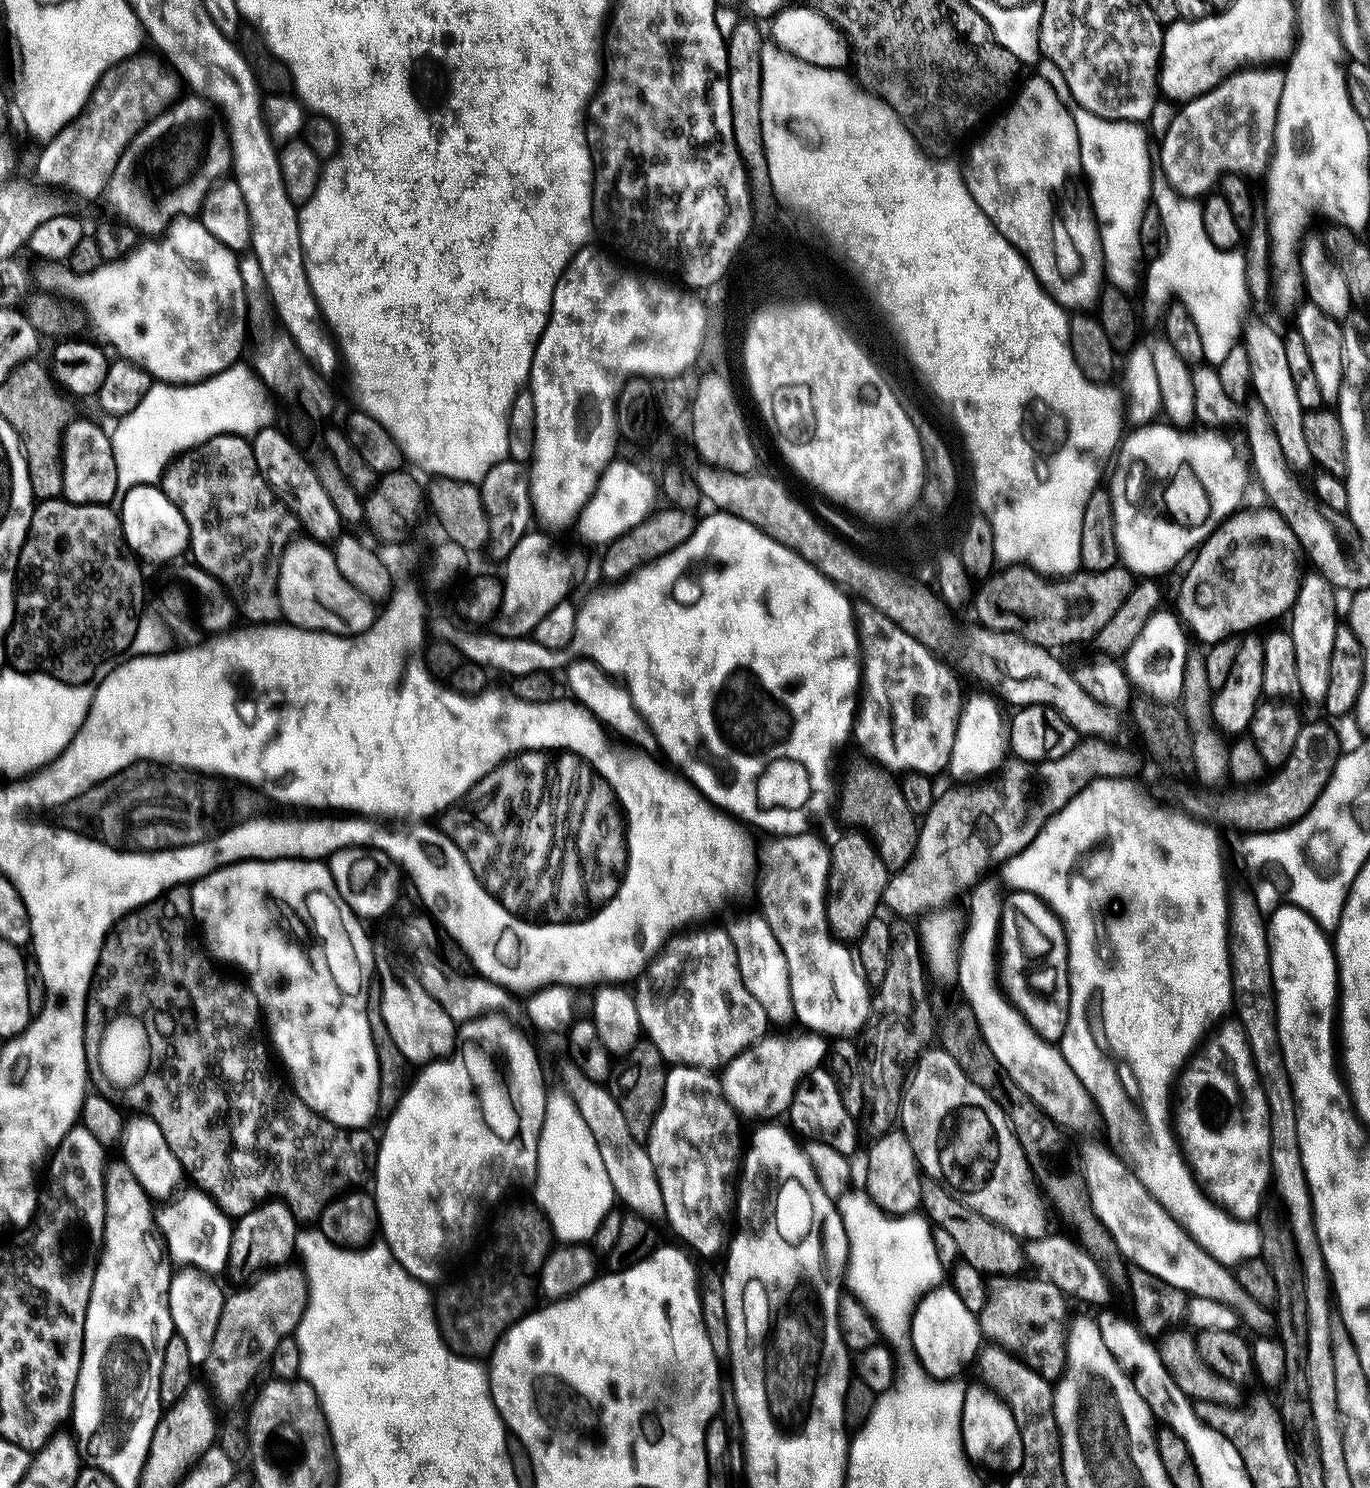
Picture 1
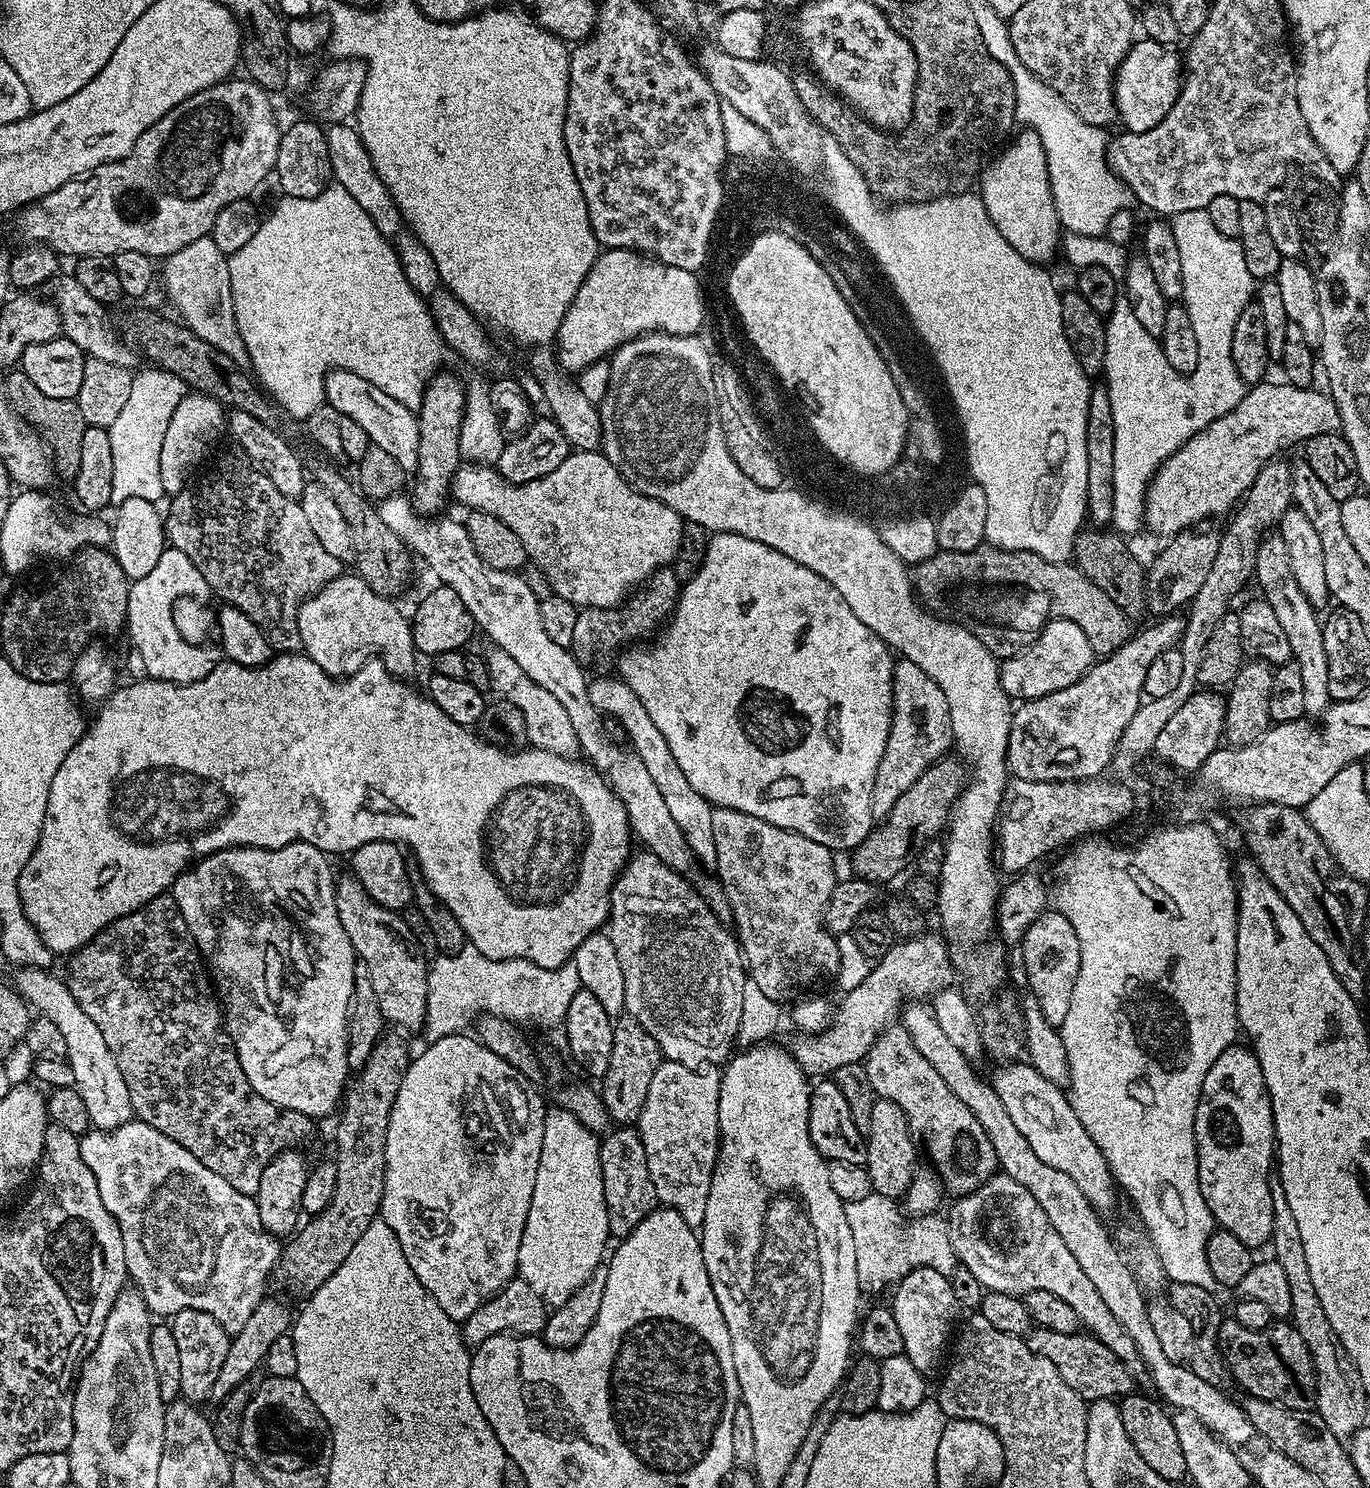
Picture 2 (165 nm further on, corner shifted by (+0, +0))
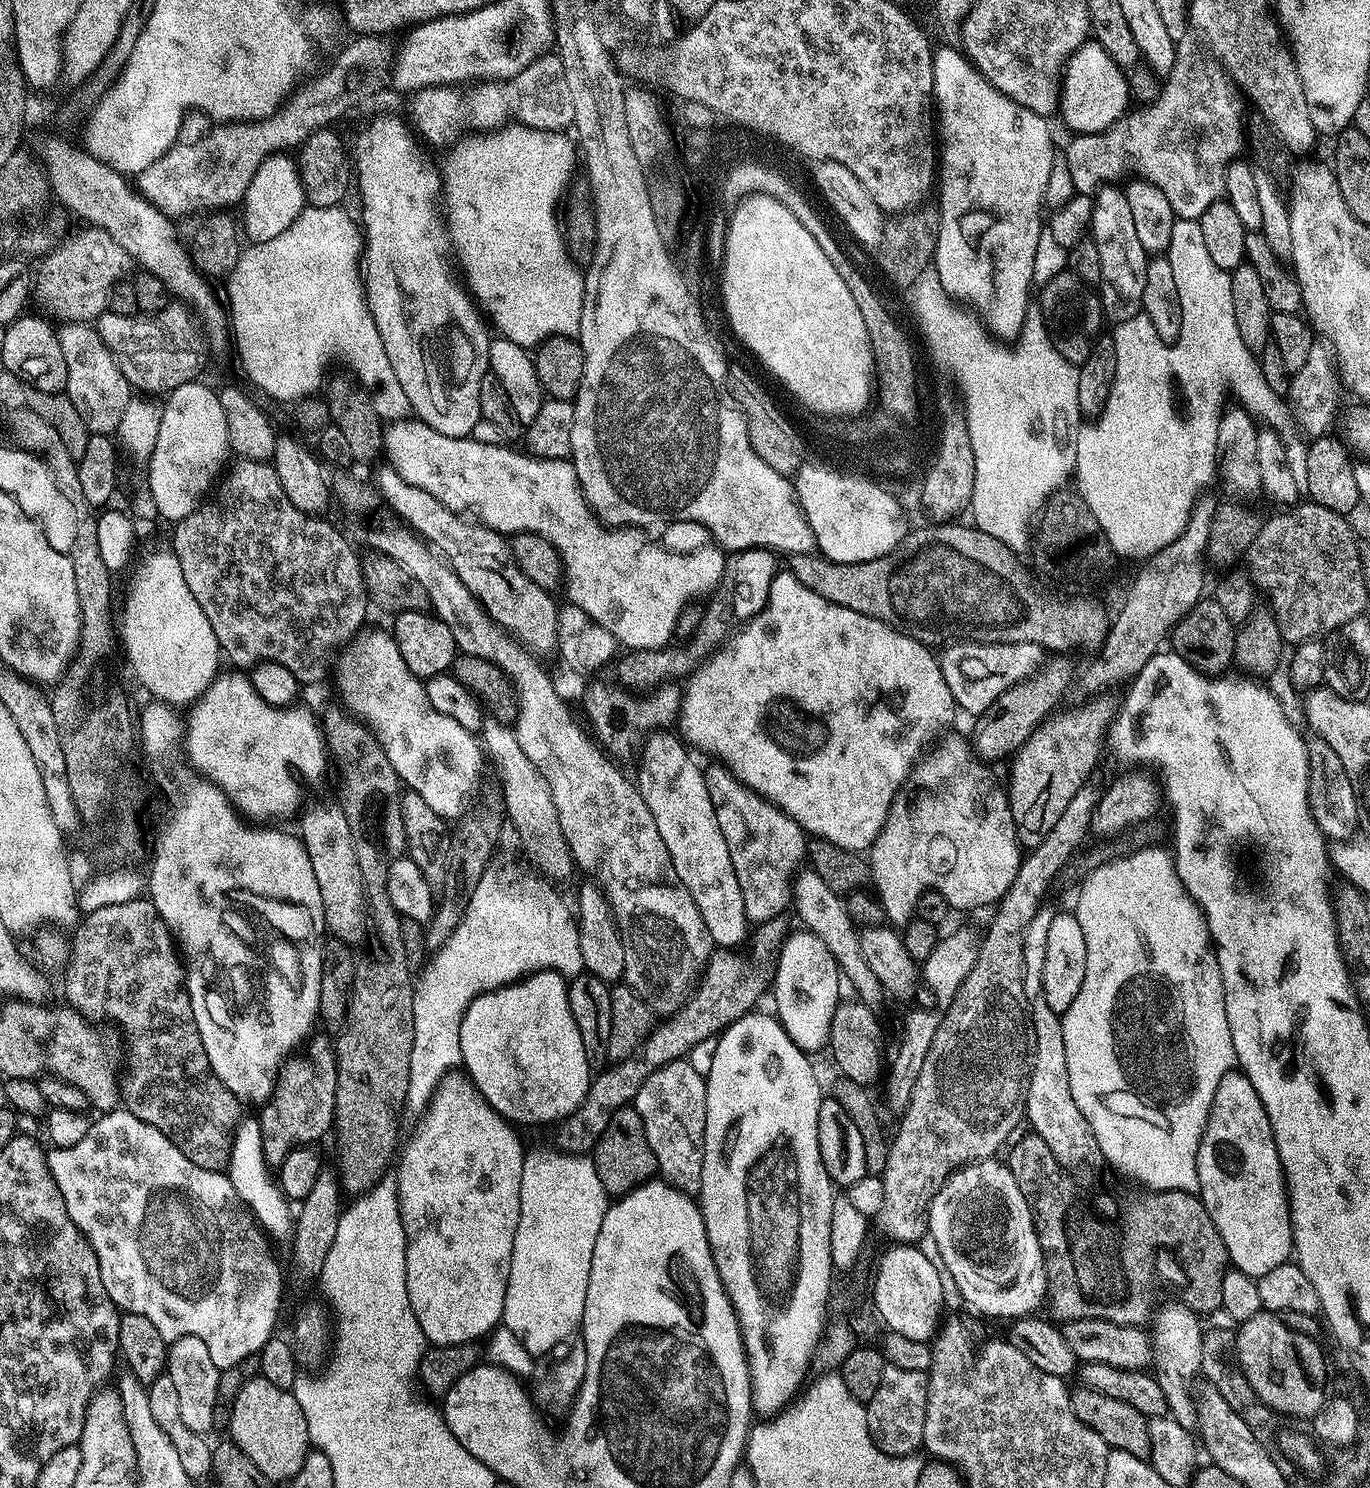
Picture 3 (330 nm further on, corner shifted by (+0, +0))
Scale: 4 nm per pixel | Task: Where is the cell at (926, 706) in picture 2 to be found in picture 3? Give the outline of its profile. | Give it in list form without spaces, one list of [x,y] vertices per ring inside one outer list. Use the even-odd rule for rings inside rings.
[[[952,732],[930,752],[913,767],[892,799],[886,822],[870,849],[871,883],[876,883],[875,891],[885,917],[893,920],[891,923],[896,926],[903,926],[913,919],[915,912],[912,911],[927,888],[941,892],[960,908],[995,905],[1006,890],[1010,890],[1022,859],[1022,851],[1016,845],[1016,819],[1012,816],[1005,785],[992,776],[984,776],[985,765],[974,755],[969,741]]]

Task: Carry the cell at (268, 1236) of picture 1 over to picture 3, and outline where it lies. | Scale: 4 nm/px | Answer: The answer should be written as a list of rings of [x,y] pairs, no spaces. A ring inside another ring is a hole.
[[[313,1035],[303,1045],[302,1051],[283,1065],[276,1079],[275,1091],[259,1109],[262,1150],[269,1169],[279,1169],[293,1150],[304,1144],[320,1142],[316,1140],[333,1131],[338,1074],[333,1041],[327,1035],[324,1036]]]

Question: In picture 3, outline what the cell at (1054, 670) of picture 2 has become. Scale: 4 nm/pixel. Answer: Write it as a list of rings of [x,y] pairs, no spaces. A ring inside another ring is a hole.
[[[952,642],[939,653],[942,678],[950,686],[950,694],[956,699],[961,713],[969,712],[972,718],[986,711],[998,694],[1006,694],[1010,686],[1035,675],[1046,660],[1045,649],[1039,644],[969,644]]]

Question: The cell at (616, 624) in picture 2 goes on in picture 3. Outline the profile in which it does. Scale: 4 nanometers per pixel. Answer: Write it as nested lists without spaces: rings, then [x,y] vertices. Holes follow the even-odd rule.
[[[665,682],[653,687],[645,700],[631,696],[632,692],[619,683],[592,684],[584,696],[584,712],[592,722],[594,736],[605,753],[628,756],[643,745],[646,737],[655,730],[664,730],[677,723],[680,714],[682,688],[679,683]]]

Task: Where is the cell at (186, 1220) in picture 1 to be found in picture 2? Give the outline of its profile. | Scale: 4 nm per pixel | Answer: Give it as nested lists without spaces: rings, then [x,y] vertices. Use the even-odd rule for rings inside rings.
[[[135,1118],[118,1126],[113,1132],[99,1130],[85,1132],[80,1137],[80,1153],[82,1162],[86,1162],[86,1166],[90,1166],[90,1174],[94,1174],[94,1182],[98,1182],[98,1194],[102,1194],[102,1206],[106,1206],[106,1210],[110,1210],[110,1214],[116,1219],[116,1224],[120,1228],[124,1261],[128,1267],[128,1280],[140,1293],[153,1317],[171,1318],[177,1316],[182,1310],[202,1310],[202,1314],[210,1314],[210,1318],[217,1320],[229,1334],[235,1334],[238,1330],[242,1330],[242,1326],[246,1326],[250,1314],[254,1314],[254,1310],[260,1305],[261,1300],[265,1299],[264,1287],[268,1284],[268,1276],[270,1280],[276,1271],[276,1262],[280,1259],[282,1247],[281,1241],[277,1237],[271,1236],[262,1226],[262,1218],[258,1218],[258,1206],[255,1199],[234,1190],[234,1186],[230,1186],[230,1182],[226,1182],[226,1178],[222,1178],[218,1174],[214,1174],[214,1170],[202,1166],[202,1162],[198,1162],[198,1158],[194,1158],[194,1154],[190,1154],[190,1150],[178,1146],[178,1142],[174,1142],[174,1138],[166,1138],[166,1134],[154,1130],[154,1126]]]

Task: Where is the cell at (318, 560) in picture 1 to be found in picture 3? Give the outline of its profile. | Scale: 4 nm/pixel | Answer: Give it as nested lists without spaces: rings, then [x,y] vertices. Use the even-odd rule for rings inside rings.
[[[361,631],[355,639],[345,643],[339,649],[340,657],[338,652],[334,660],[336,688],[344,699],[343,707],[375,734],[386,758],[390,758],[390,766],[394,766],[394,770],[399,774],[401,785],[407,791],[420,795],[430,806],[430,810],[434,810],[434,814],[443,816],[449,822],[455,821],[463,810],[463,804],[478,784],[476,778],[480,772],[481,741],[468,732],[466,726],[458,726],[454,718],[449,718],[447,714],[442,714],[434,710],[434,706],[430,706],[424,680],[415,676],[410,666],[406,666],[406,661],[402,659],[402,650],[398,650],[396,637],[391,631],[368,631]]]

